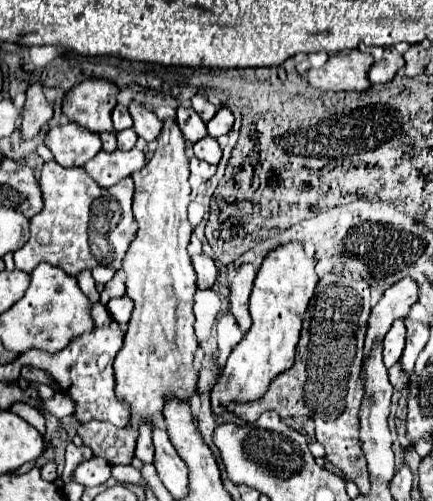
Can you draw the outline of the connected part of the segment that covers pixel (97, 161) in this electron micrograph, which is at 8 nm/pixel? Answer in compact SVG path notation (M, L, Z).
M137 148L133 150L115 150L115 152L105 152L101 150L95 158L83 164L85 172L103 188L111 188L119 180L131 176L133 172L141 170L145 166L145 154Z

